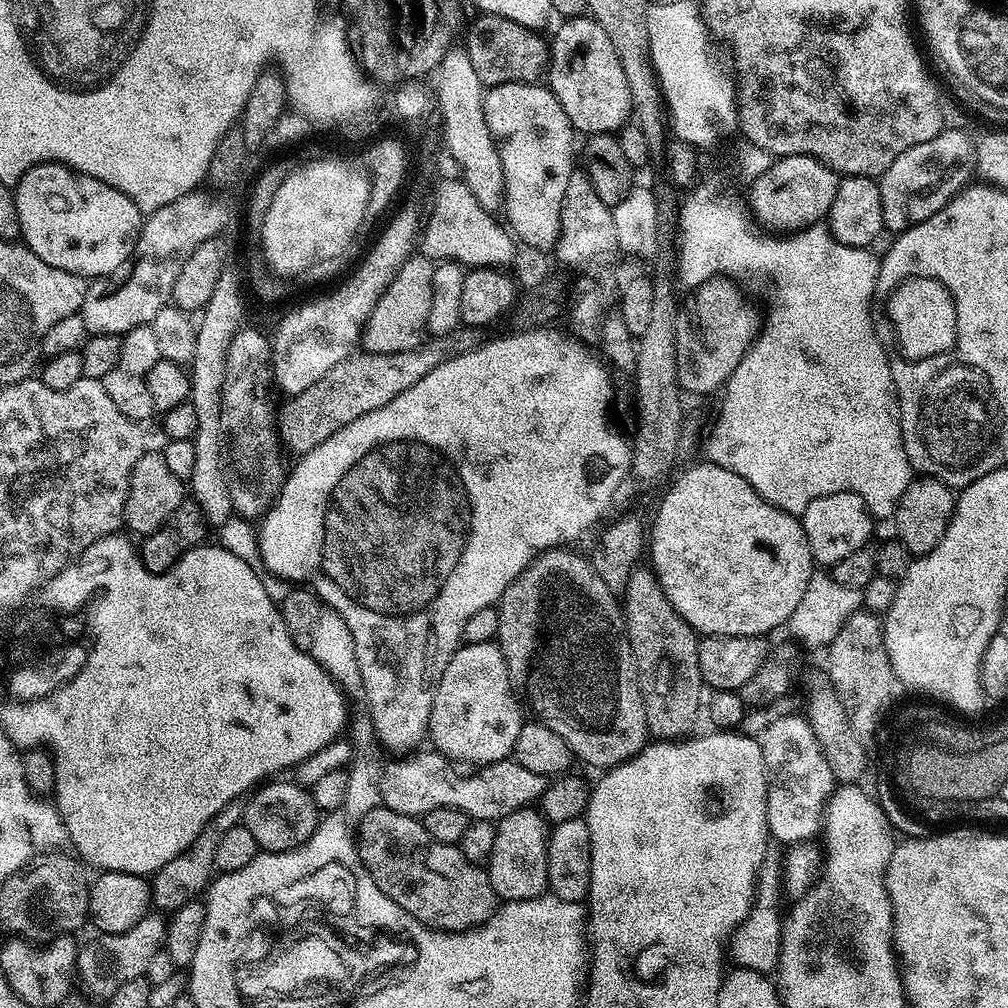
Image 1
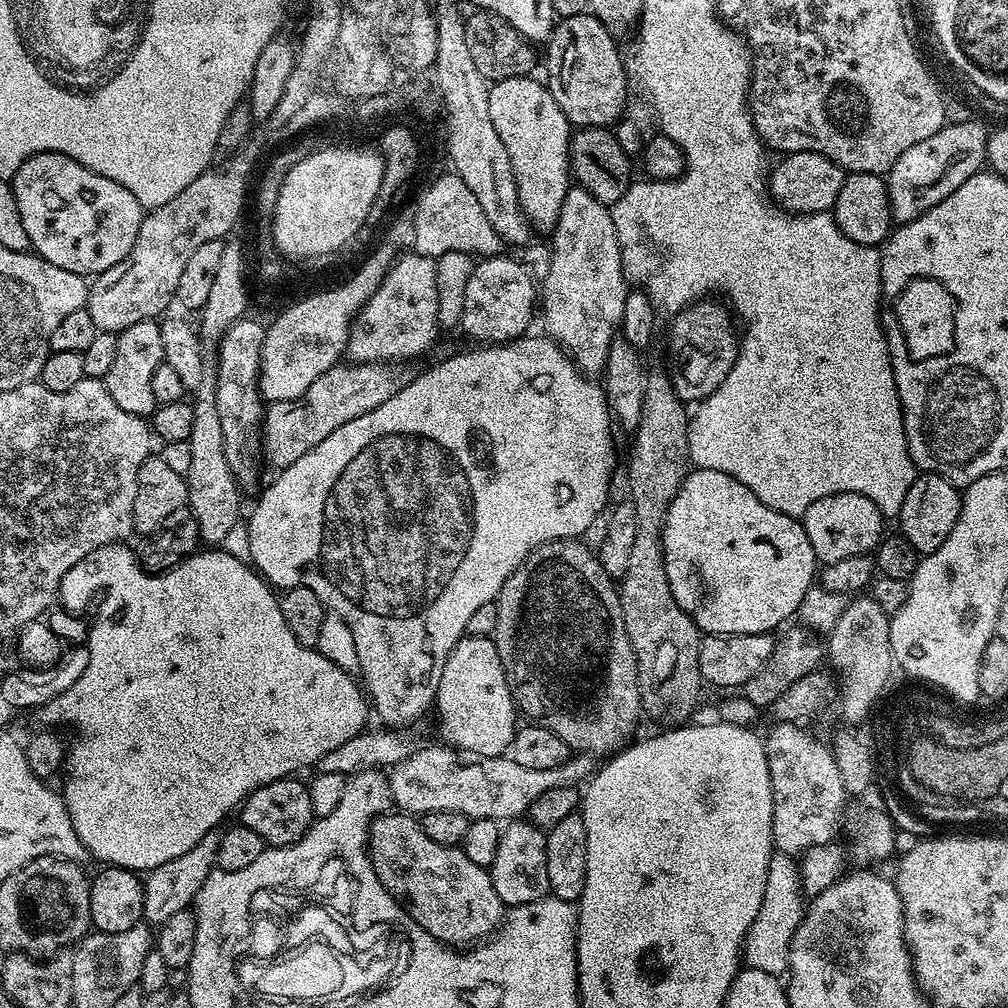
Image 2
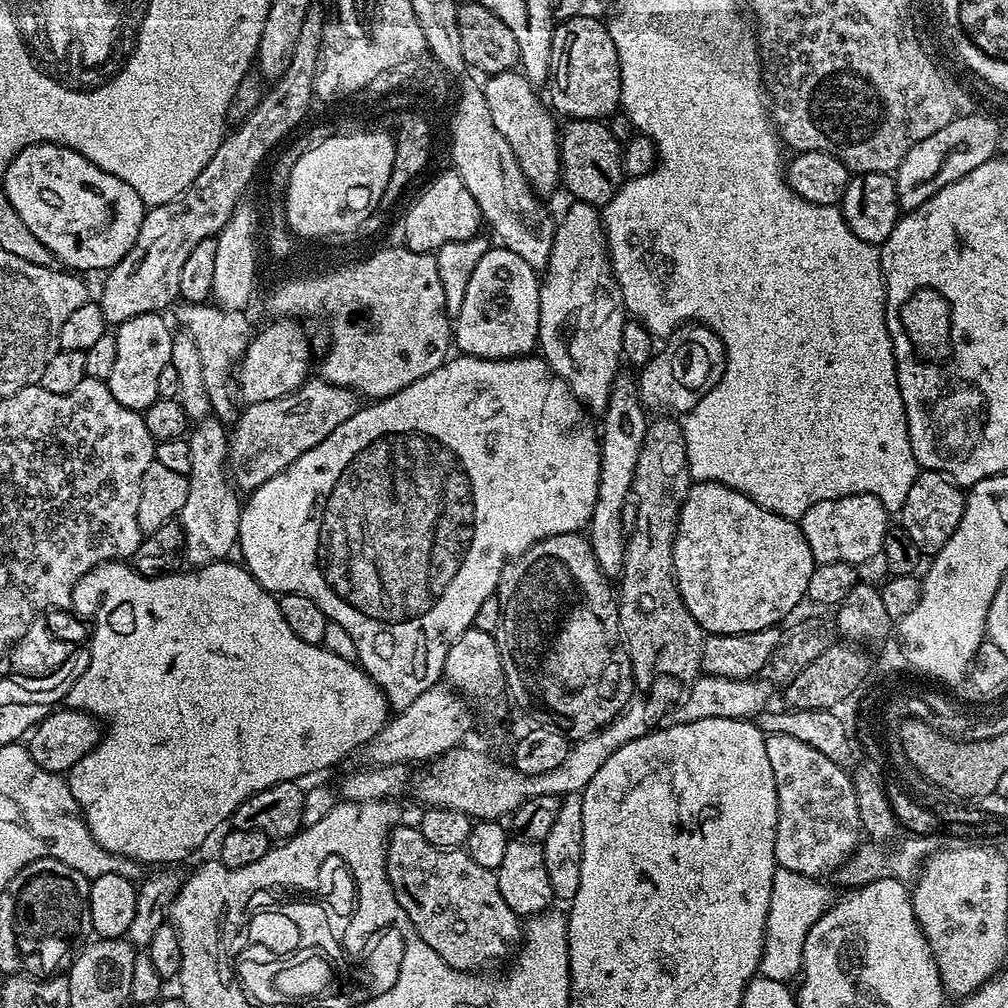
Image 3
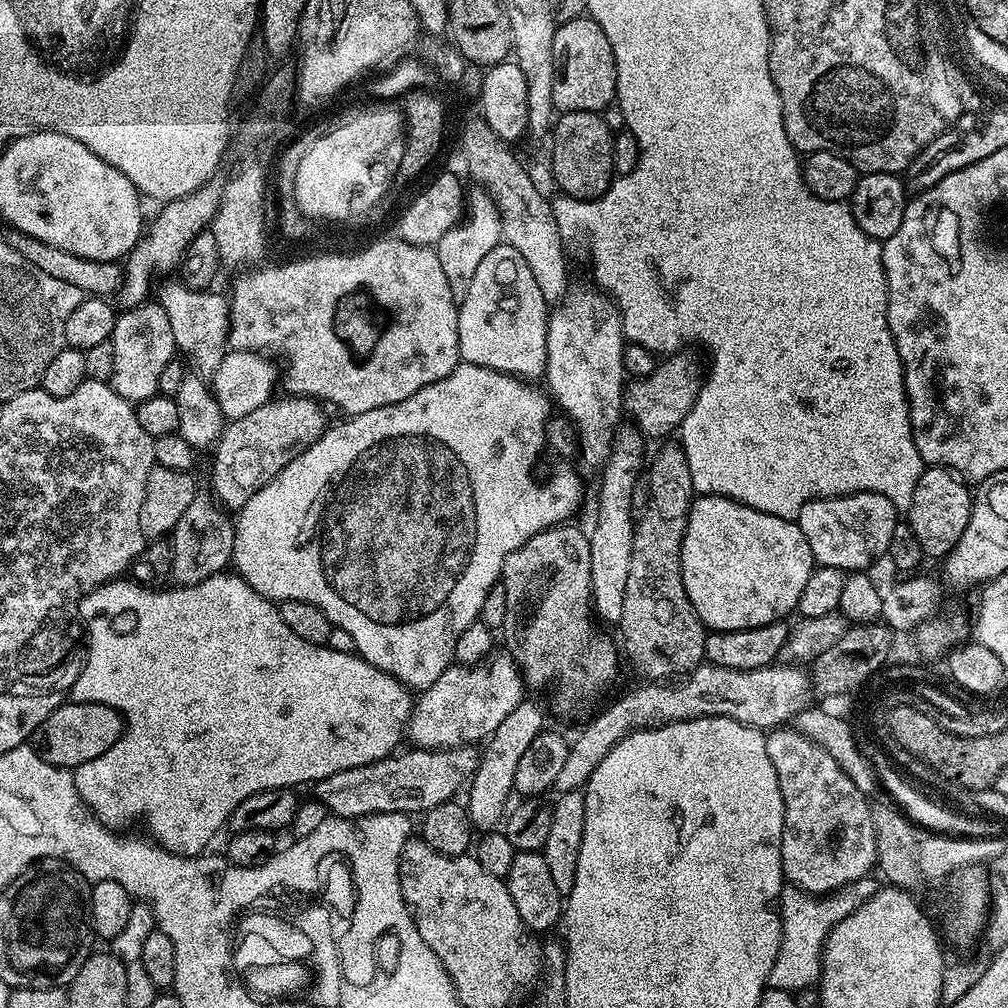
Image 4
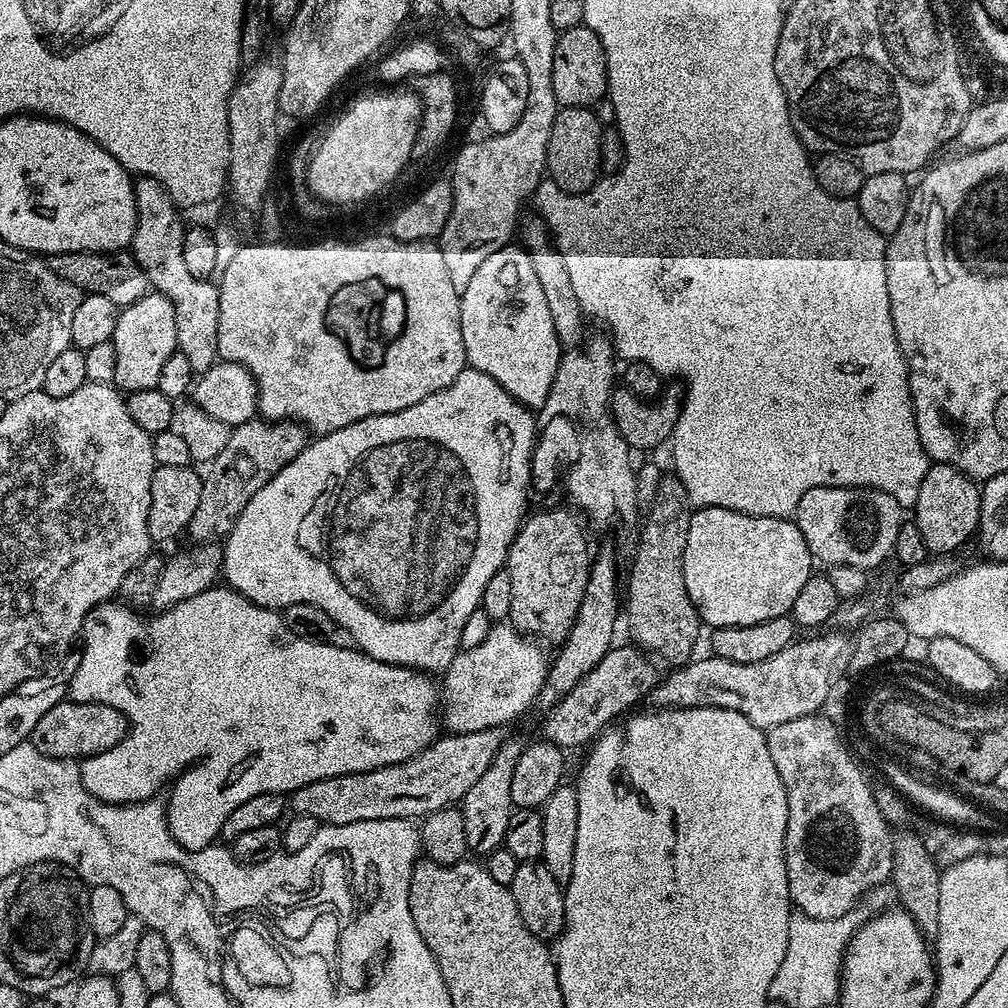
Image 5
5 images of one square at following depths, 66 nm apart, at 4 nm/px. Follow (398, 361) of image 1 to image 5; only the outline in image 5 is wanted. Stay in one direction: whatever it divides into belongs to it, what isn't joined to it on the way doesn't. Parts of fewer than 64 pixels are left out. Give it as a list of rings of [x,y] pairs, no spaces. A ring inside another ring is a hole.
[[[253,418],[245,424],[235,425],[222,454],[218,454],[203,473],[202,502],[198,502],[194,518],[190,518],[187,535],[192,535],[196,542],[227,537],[246,502],[250,502],[250,498],[254,498],[254,494],[258,494],[258,490],[262,490],[262,486],[266,486],[266,482],[276,477],[289,462],[298,458],[309,440],[309,433],[295,422]]]

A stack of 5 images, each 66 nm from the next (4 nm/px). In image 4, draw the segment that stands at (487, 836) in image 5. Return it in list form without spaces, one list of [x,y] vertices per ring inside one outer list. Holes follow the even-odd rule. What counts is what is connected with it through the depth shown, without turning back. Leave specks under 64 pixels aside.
[[[525,698],[518,706],[514,706],[514,710],[510,710],[510,714],[506,714],[498,730],[494,730],[494,734],[488,737],[483,745],[484,752],[482,748],[479,753],[480,766],[466,788],[466,807],[473,829],[481,833],[491,832],[503,821],[506,815],[504,803],[508,795],[514,792],[514,770],[518,770],[518,761],[522,759],[522,753],[530,746],[530,742],[545,728],[543,706],[535,704],[531,698]]]

